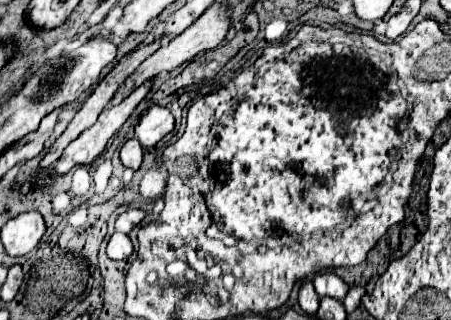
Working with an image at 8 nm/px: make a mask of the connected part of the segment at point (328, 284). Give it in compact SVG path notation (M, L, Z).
M324 271L324 273L318 273L314 279L312 279L314 287L316 287L316 293L320 297L334 297L334 299L344 299L350 285L340 279L334 271Z

